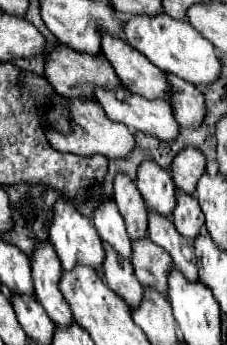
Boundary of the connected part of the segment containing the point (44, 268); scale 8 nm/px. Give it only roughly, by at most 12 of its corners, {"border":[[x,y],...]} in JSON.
{"border":[[51,242],[35,246],[37,302],[55,326],[73,314],[59,290],[63,268]]}

